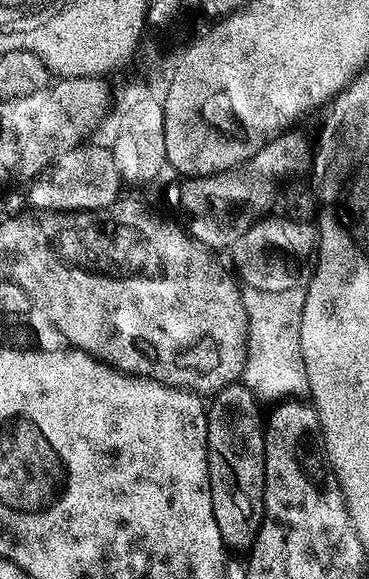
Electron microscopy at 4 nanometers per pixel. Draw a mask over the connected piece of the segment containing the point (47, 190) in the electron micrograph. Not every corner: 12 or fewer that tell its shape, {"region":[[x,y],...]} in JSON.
{"region":[[79,144],[31,185],[33,209],[121,199],[111,147]]}

